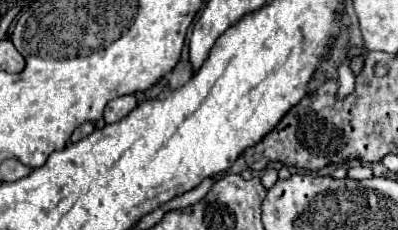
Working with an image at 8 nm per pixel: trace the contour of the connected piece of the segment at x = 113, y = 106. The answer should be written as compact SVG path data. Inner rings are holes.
M121 95L113 99L107 109L105 109L105 121L107 123L117 123L121 121L127 113L131 113L137 107L137 97L135 95Z

